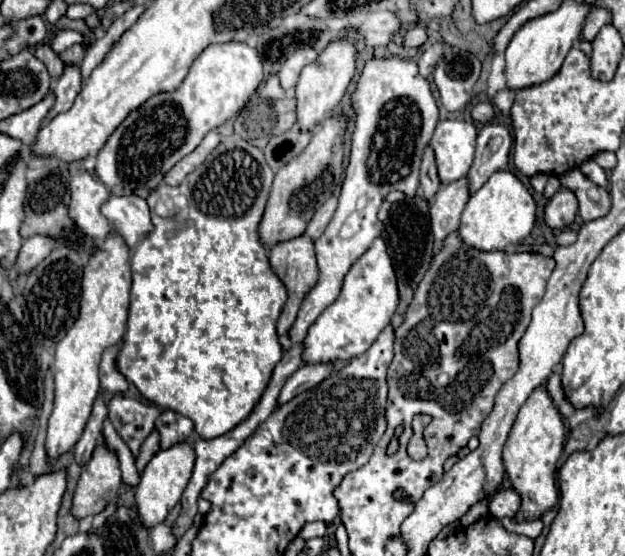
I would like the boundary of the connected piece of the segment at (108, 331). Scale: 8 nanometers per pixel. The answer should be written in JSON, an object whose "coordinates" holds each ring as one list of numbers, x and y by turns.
{"coordinates":[[113,233,105,239,89,259,83,271,83,297,81,315,77,323,67,331,65,339,57,345,53,375,55,375,55,409,49,417,47,427,47,453,57,457,71,451,83,433,83,427,91,415,93,401,99,393,99,363,107,347,121,341,125,333,125,321,129,311,129,289,131,289,131,269,129,269,129,249,125,241]]}

